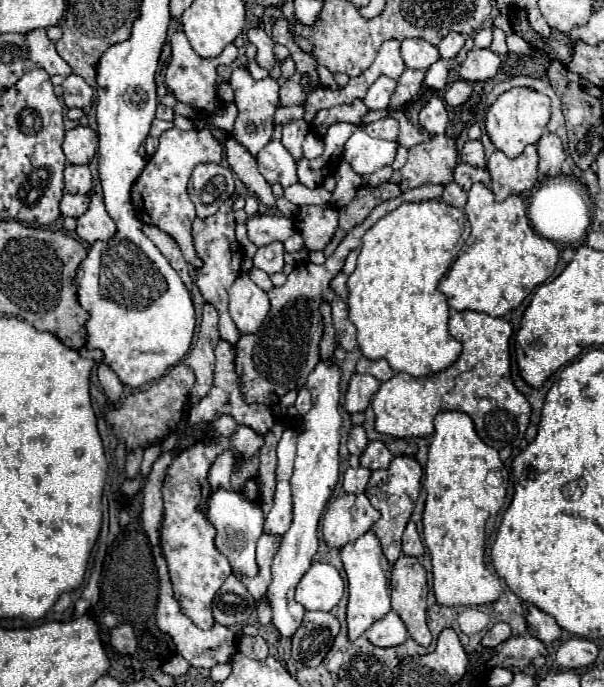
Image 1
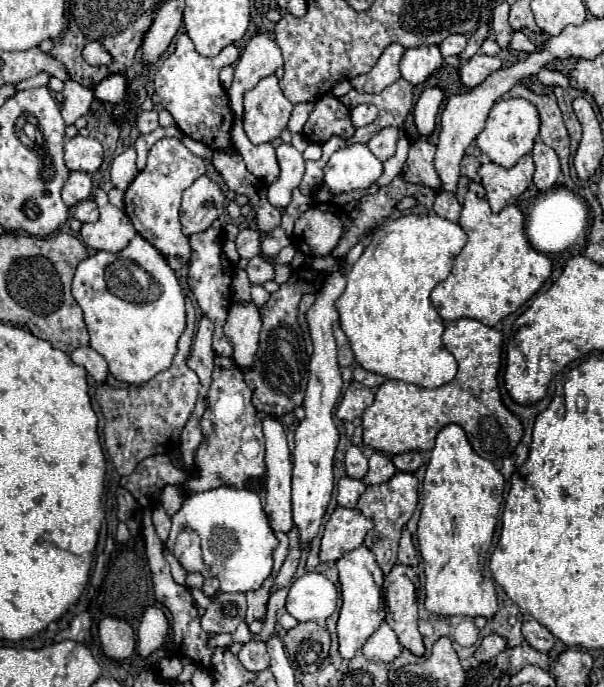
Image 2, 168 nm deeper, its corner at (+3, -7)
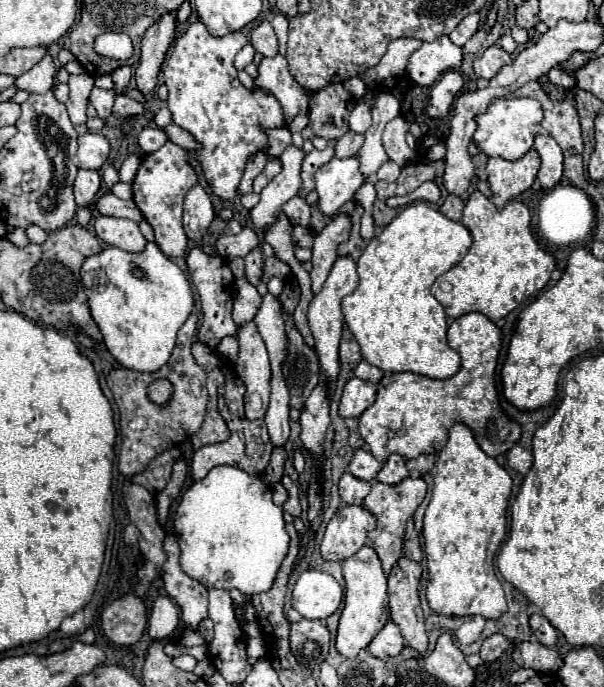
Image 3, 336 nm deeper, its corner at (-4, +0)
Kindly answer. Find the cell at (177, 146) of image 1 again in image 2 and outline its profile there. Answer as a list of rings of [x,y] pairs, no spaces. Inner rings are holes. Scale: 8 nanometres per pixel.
[[[160,139],[148,153],[148,165],[136,175],[124,193],[124,211],[134,223],[136,231],[150,241],[168,261],[168,265],[178,271],[190,261],[190,243],[182,233],[180,225],[180,199],[182,191],[206,173],[206,163],[202,157],[194,155],[180,139]]]

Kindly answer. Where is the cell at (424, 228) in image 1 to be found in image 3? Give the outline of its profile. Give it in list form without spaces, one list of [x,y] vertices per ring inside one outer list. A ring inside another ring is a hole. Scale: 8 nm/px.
[[[415,202],[403,208],[403,212],[399,212],[393,222],[387,224],[379,236],[367,244],[361,258],[357,260],[359,286],[351,296],[345,296],[341,300],[341,308],[347,328],[359,342],[363,358],[371,362],[371,366],[379,366],[383,372],[415,372],[439,380],[457,374],[461,368],[461,358],[447,344],[447,318],[443,306],[431,294],[431,286],[437,276],[459,264],[469,248],[469,230],[461,222],[449,220],[439,210],[429,208],[425,202]]]

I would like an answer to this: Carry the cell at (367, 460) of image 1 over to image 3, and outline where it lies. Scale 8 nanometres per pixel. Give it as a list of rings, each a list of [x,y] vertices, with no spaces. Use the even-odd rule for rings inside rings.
[[[391,454],[389,460],[383,464],[383,470],[377,474],[377,480],[383,484],[399,484],[409,476],[409,470],[405,466],[405,460],[399,454]]]

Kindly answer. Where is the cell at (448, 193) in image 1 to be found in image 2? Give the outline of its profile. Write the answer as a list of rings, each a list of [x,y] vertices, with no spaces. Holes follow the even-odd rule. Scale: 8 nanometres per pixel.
[[[440,191],[440,193],[436,195],[436,201],[434,201],[434,211],[436,211],[440,217],[444,217],[444,219],[458,221],[462,207],[460,207],[460,203],[458,203],[458,199],[456,199],[454,193]]]

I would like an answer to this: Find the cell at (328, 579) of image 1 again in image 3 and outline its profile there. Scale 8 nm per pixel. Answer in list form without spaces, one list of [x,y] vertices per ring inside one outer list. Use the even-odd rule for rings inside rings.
[[[305,570],[293,586],[293,608],[307,620],[327,620],[341,604],[339,582],[325,572]]]

